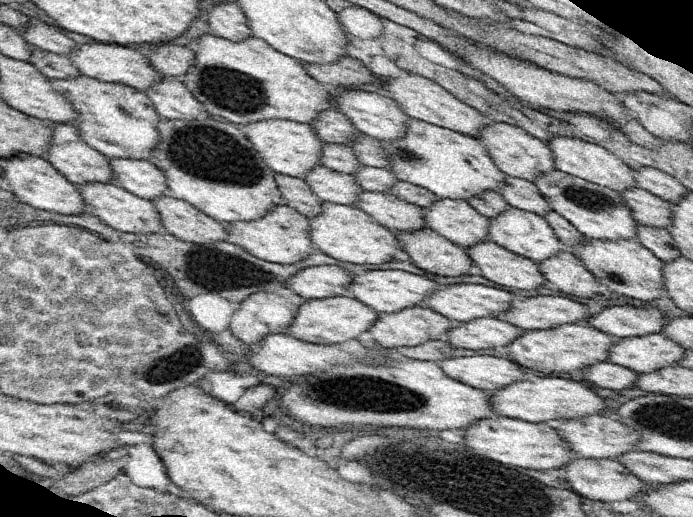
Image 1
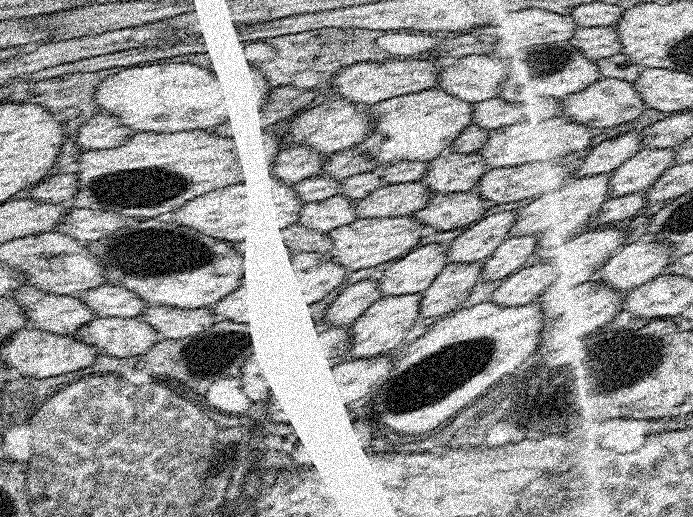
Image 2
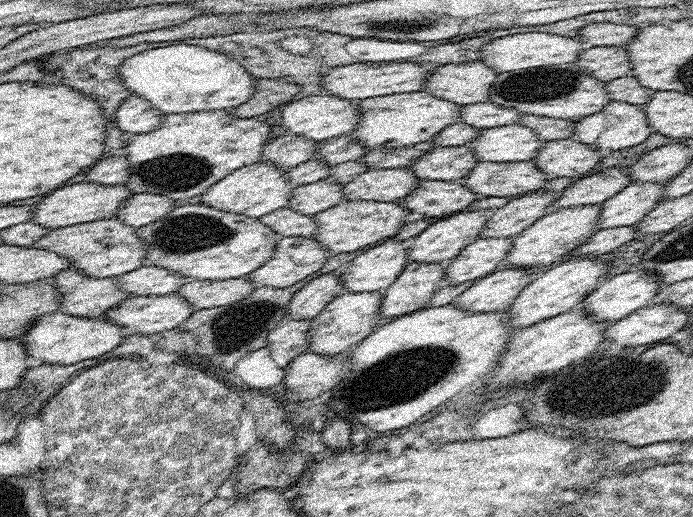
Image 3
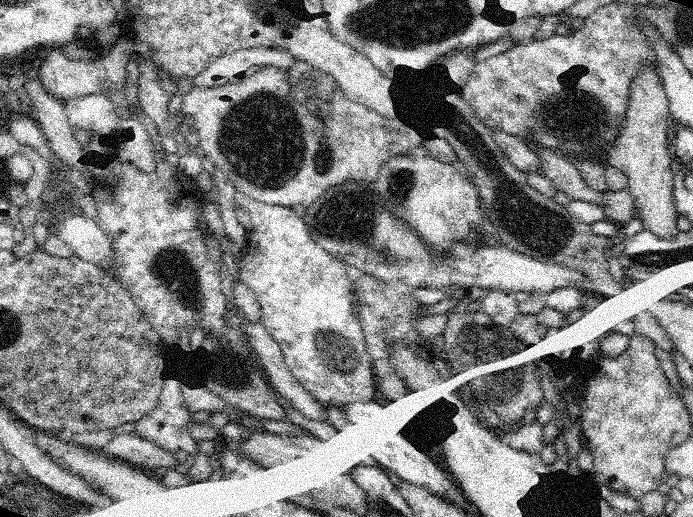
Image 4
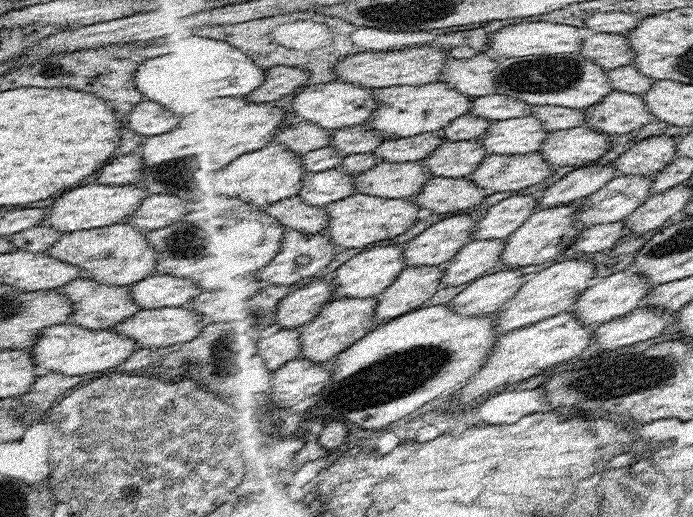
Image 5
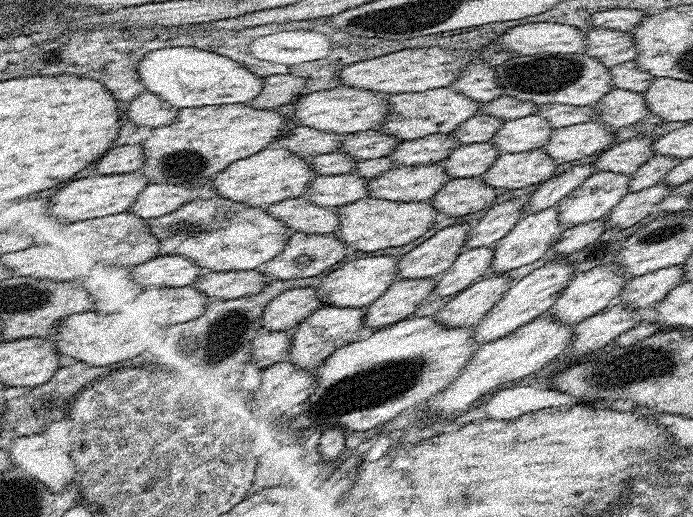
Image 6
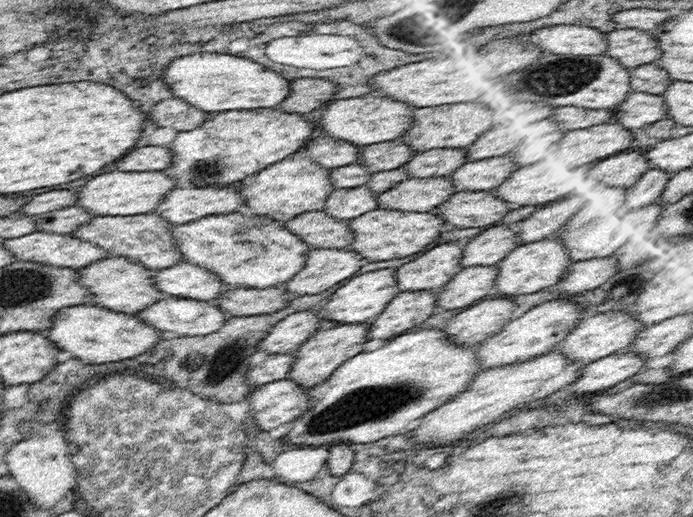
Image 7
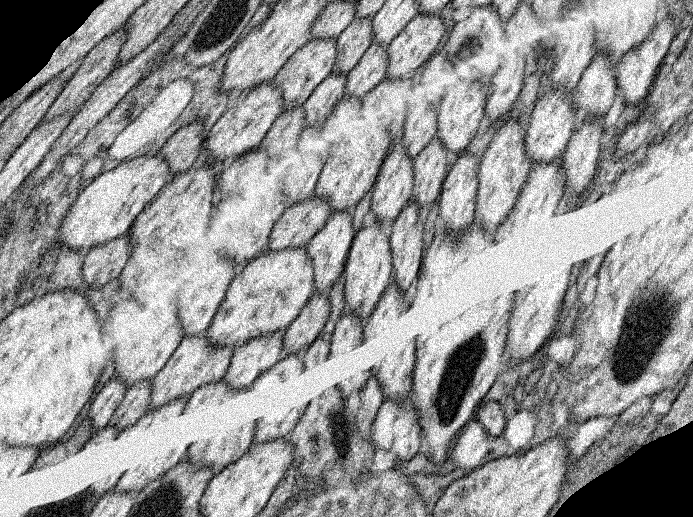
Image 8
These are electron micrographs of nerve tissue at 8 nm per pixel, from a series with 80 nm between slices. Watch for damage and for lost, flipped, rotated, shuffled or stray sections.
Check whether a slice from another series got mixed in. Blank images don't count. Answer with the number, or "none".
4

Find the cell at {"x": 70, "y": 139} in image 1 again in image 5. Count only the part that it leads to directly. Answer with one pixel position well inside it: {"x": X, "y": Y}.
{"x": 96, "y": 306}

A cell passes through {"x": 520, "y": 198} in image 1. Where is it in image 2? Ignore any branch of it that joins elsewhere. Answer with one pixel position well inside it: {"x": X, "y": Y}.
{"x": 493, "y": 114}

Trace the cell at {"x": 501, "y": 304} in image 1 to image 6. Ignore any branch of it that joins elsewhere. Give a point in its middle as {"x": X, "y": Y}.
{"x": 434, "y": 256}

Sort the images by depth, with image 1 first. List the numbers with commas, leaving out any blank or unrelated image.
1, 2, 3, 5, 6, 7, 8

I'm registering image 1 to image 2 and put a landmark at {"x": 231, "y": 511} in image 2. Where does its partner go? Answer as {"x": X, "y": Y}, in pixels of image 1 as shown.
{"x": 151, "y": 418}

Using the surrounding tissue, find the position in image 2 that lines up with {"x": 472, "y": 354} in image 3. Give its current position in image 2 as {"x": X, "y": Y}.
{"x": 498, "y": 352}

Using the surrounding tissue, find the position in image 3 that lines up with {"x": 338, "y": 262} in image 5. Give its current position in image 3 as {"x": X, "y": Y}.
{"x": 337, "y": 263}

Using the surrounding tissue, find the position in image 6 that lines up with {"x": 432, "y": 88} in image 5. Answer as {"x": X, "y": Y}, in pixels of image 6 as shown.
{"x": 428, "y": 93}

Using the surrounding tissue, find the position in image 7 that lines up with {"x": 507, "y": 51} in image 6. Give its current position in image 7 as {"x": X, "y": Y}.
{"x": 516, "y": 55}

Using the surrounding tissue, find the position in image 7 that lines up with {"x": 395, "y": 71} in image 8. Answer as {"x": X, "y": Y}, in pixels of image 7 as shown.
{"x": 516, "y": 190}

